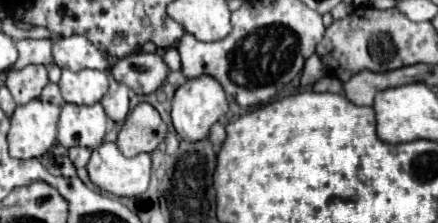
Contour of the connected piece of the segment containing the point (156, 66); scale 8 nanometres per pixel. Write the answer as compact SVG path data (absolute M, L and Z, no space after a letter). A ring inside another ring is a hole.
M132 53L120 59L110 69L110 73L116 81L122 81L134 93L148 95L164 85L170 69L158 53Z

